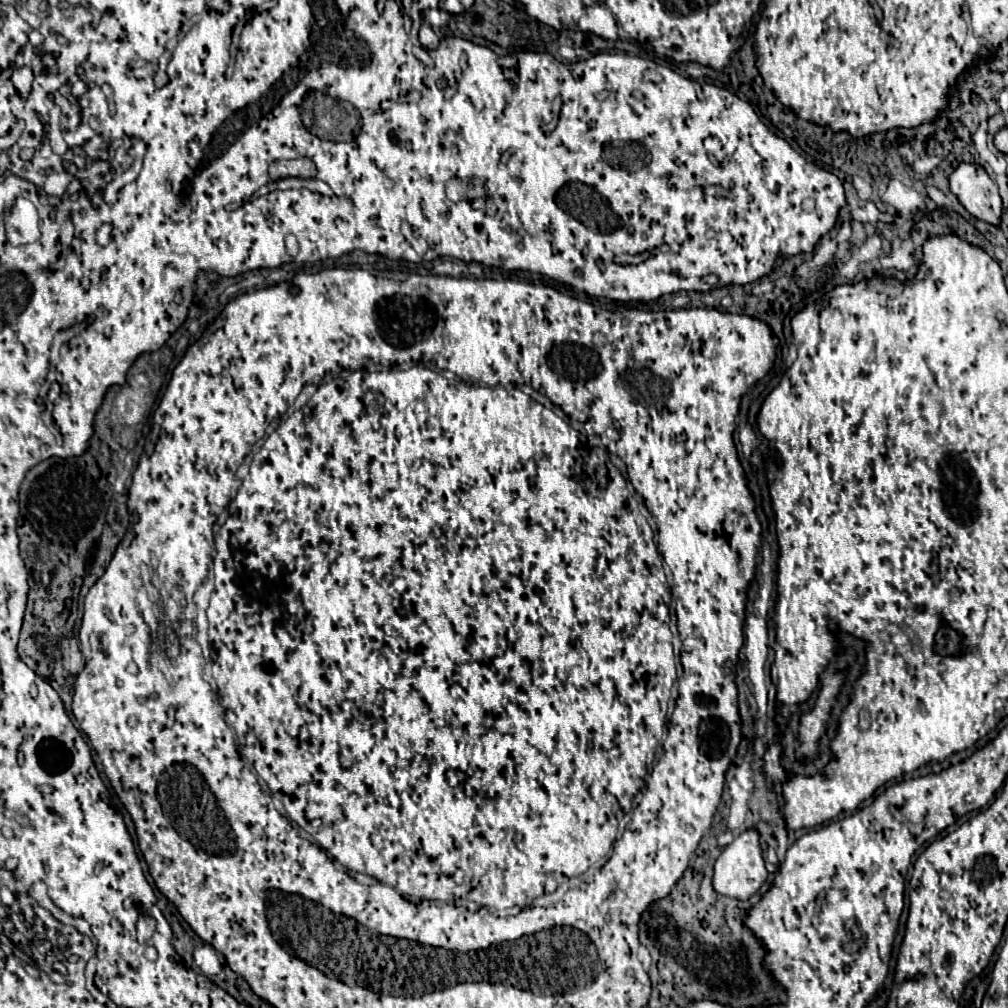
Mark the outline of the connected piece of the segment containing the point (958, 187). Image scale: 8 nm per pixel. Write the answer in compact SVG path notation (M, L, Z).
M960 164L950 176L950 188L974 218L988 224L1000 224L1002 200L998 186L982 166Z

